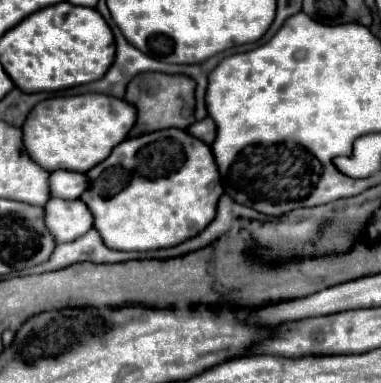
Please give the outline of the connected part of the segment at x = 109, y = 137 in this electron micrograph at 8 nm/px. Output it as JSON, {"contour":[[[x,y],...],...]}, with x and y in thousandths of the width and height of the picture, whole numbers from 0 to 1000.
{"contour":[[[276,245],[144,251],[102,266],[60,319],[60,381],[76,413],[123,449],[228,449],[333,360],[354,313],[349,282],[312,256]]]}

